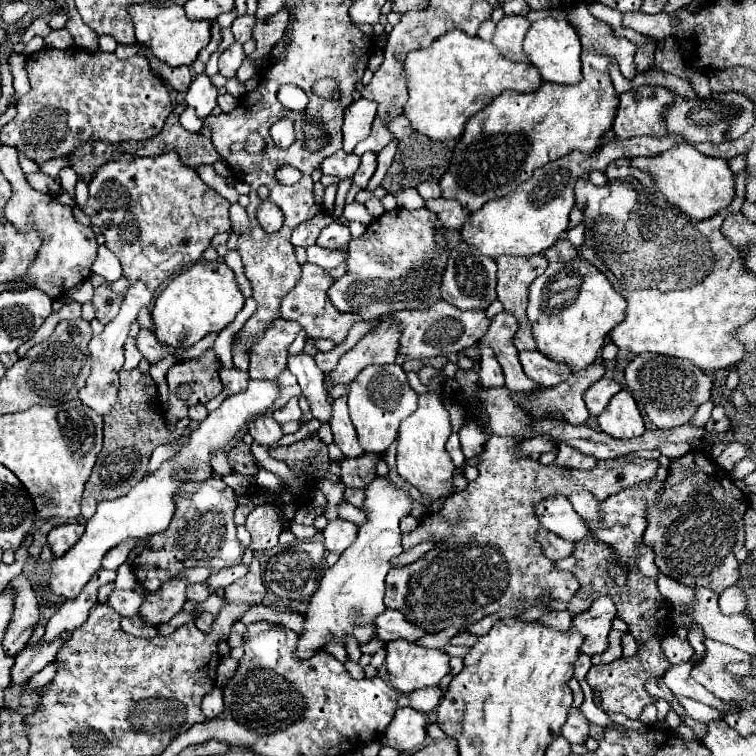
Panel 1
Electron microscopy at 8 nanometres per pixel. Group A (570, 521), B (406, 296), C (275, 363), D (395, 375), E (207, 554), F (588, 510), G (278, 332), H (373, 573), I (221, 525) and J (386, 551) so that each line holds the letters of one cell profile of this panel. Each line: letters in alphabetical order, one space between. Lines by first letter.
A
B
C G
D
E I
F
H J

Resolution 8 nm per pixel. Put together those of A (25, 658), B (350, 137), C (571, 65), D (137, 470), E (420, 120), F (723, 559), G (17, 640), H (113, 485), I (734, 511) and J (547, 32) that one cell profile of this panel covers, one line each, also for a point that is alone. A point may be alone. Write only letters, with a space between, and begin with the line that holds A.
A
B
C J
D H
E
F I
G

